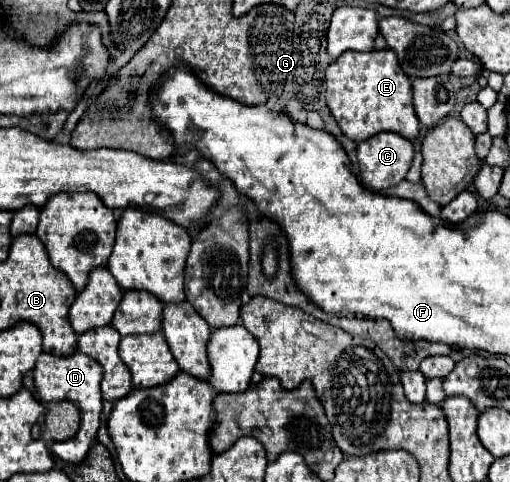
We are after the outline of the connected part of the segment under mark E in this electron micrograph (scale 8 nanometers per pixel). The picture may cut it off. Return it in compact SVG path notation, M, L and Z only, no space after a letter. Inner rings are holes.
M345 51L325 71L327 105L343 131L353 141L365 141L377 133L391 131L413 141L419 137L421 125L413 109L413 89L409 77L403 73L395 51L353 53Z

